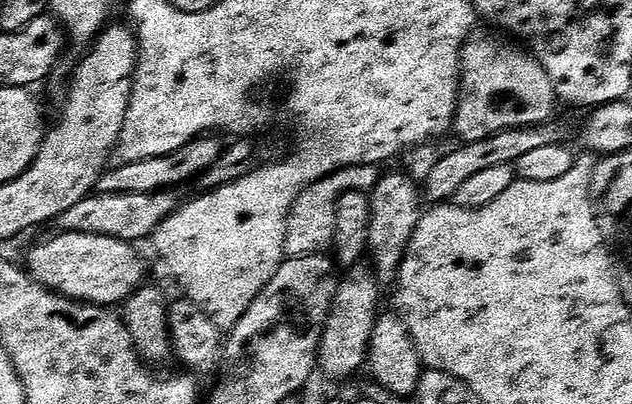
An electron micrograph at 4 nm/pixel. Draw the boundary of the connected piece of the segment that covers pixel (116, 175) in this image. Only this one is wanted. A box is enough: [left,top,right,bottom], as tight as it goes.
[96,136,223,194]

